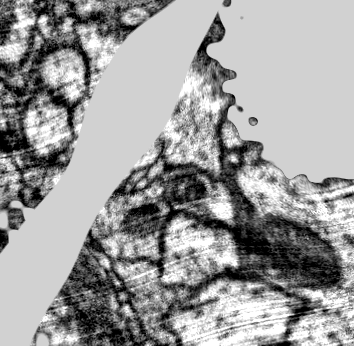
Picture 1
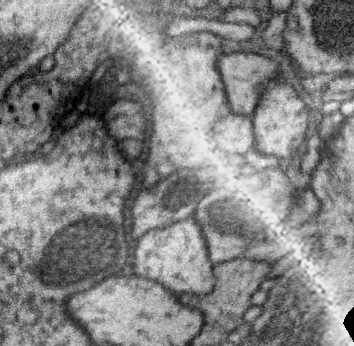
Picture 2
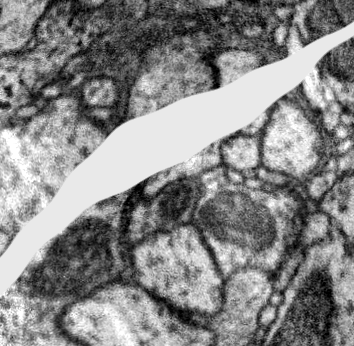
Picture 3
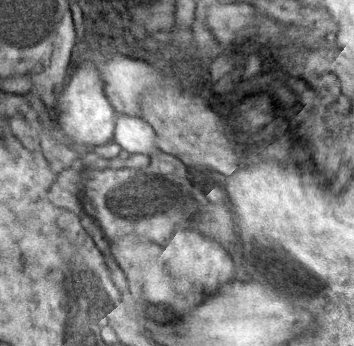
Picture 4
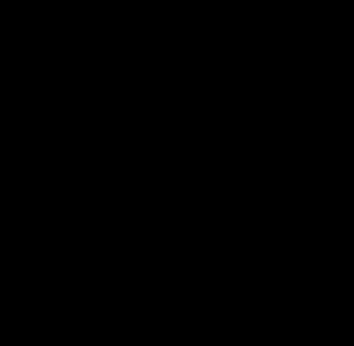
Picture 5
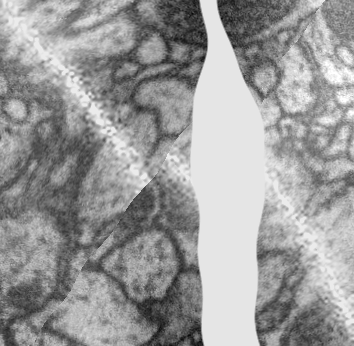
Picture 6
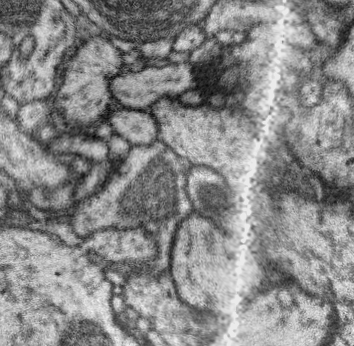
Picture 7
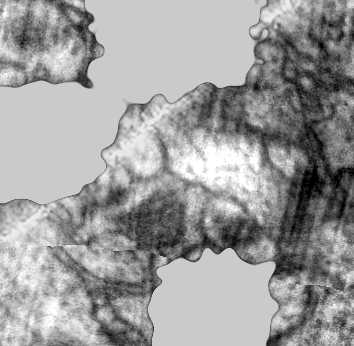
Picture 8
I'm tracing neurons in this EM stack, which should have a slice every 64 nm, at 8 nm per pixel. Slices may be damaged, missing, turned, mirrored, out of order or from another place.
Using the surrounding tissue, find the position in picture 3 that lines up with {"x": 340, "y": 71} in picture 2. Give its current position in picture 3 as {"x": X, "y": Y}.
{"x": 352, "y": 99}

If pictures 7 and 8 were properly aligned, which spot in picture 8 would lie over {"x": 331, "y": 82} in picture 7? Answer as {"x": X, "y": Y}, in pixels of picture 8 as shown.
{"x": 342, "y": 83}

